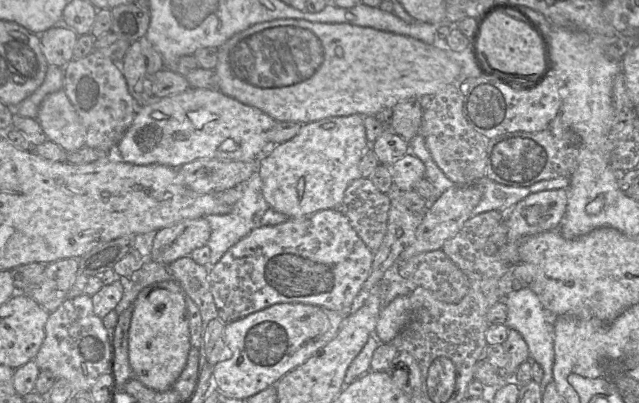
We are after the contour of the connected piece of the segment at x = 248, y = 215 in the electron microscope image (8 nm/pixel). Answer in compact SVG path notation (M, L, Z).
M257 173L241 183L241 197L227 214L206 217L211 235L206 245L211 250L209 266L217 264L223 255L257 226L270 206L262 194L262 181Z

